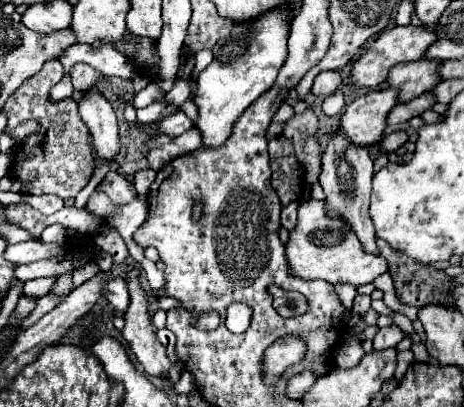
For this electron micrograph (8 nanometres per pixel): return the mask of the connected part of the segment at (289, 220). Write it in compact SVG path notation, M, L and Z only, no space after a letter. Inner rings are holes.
M294 201L290 207L284 207L282 209L282 215L280 215L280 219L282 219L282 225L290 231L290 229L294 229L294 225L296 225L296 211L298 211L298 201Z

